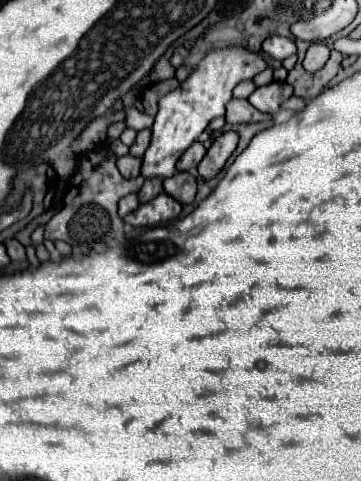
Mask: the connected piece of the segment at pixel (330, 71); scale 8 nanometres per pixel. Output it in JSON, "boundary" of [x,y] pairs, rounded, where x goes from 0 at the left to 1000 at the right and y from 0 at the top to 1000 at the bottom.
{"boundary":[[[911,91],[911,100],[917,100],[917,121],[884,150],[850,154],[839,141],[828,141],[828,150],[801,150],[801,175],[817,183],[817,200],[873,204],[928,162],[939,133],[950,125],[950,112],[934,108],[922,91]]]}

